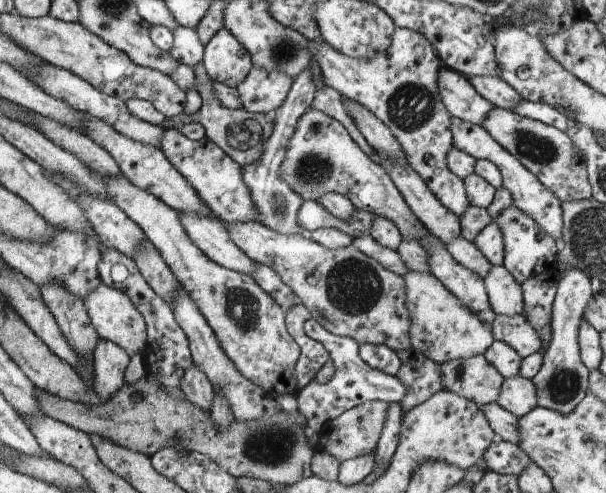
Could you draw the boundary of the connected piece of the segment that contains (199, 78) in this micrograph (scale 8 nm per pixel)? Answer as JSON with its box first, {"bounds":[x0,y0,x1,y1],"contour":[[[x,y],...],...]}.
{"bounds":[161,63,275,168],"contour":[[[198,63],[192,68],[196,76],[196,90],[202,99],[201,109],[197,113],[179,114],[175,118],[166,118],[161,124],[163,130],[179,129],[185,124],[201,124],[206,131],[206,137],[215,142],[223,152],[232,160],[235,160],[242,168],[260,160],[265,149],[267,140],[270,140],[274,121],[275,111],[269,113],[249,113],[244,109],[229,109],[219,101],[218,95],[214,91],[214,85],[209,74],[205,71],[203,64]]]}

